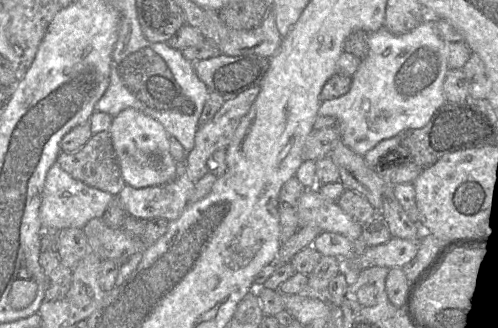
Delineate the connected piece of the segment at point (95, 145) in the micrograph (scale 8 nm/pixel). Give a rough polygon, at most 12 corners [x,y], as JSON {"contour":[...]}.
{"contour":[[109,131],[56,163],[117,196],[125,182]]}

